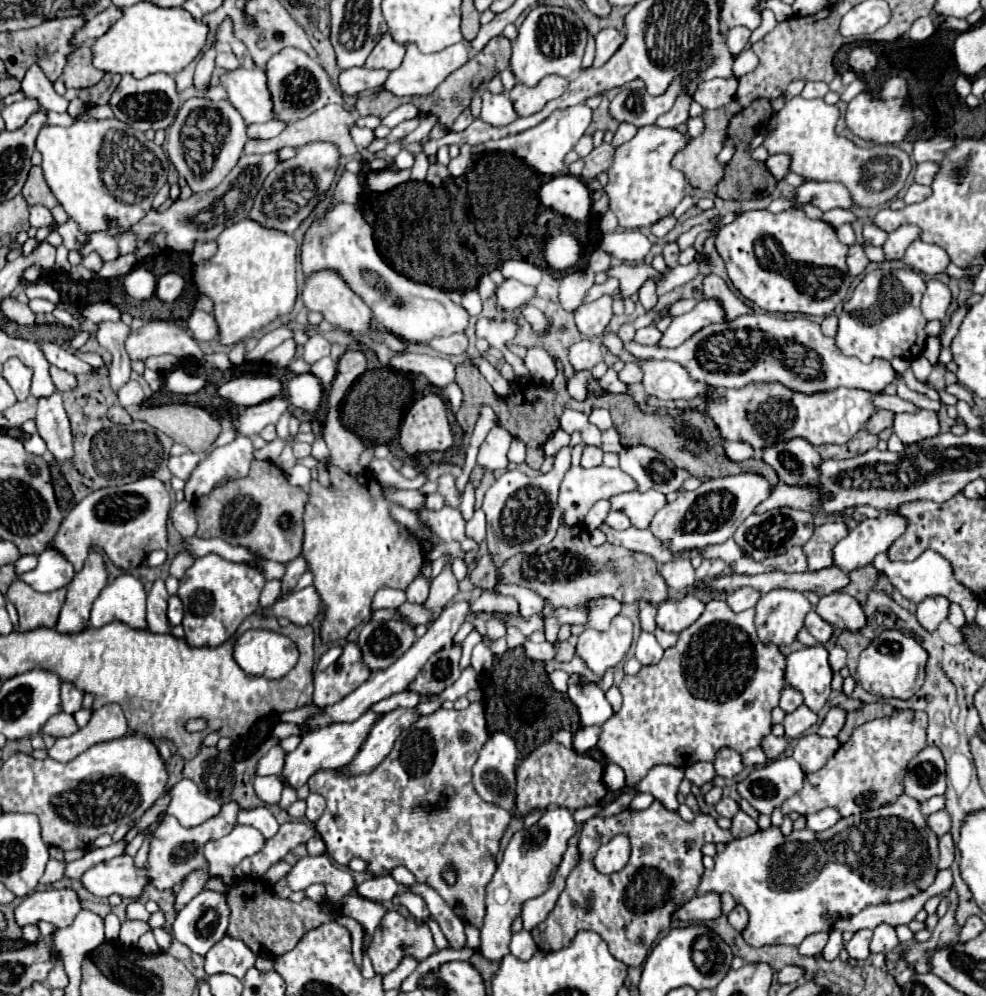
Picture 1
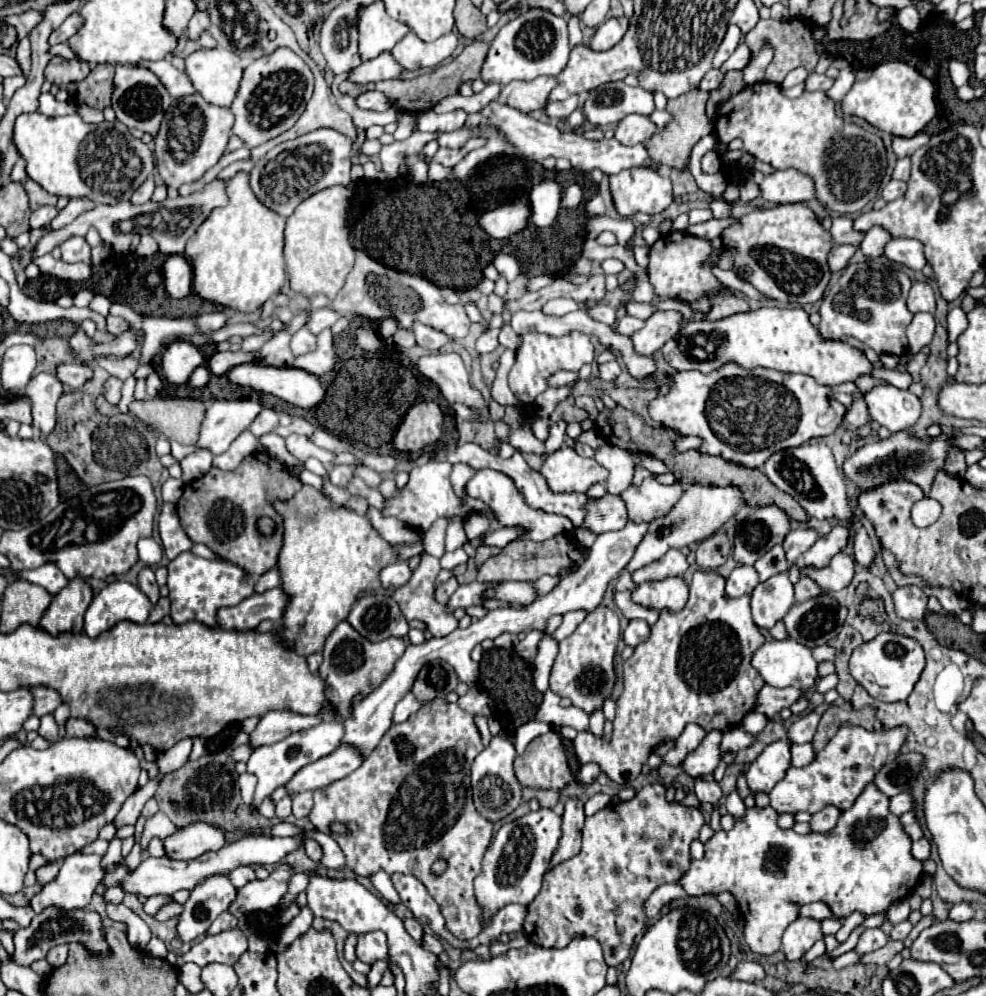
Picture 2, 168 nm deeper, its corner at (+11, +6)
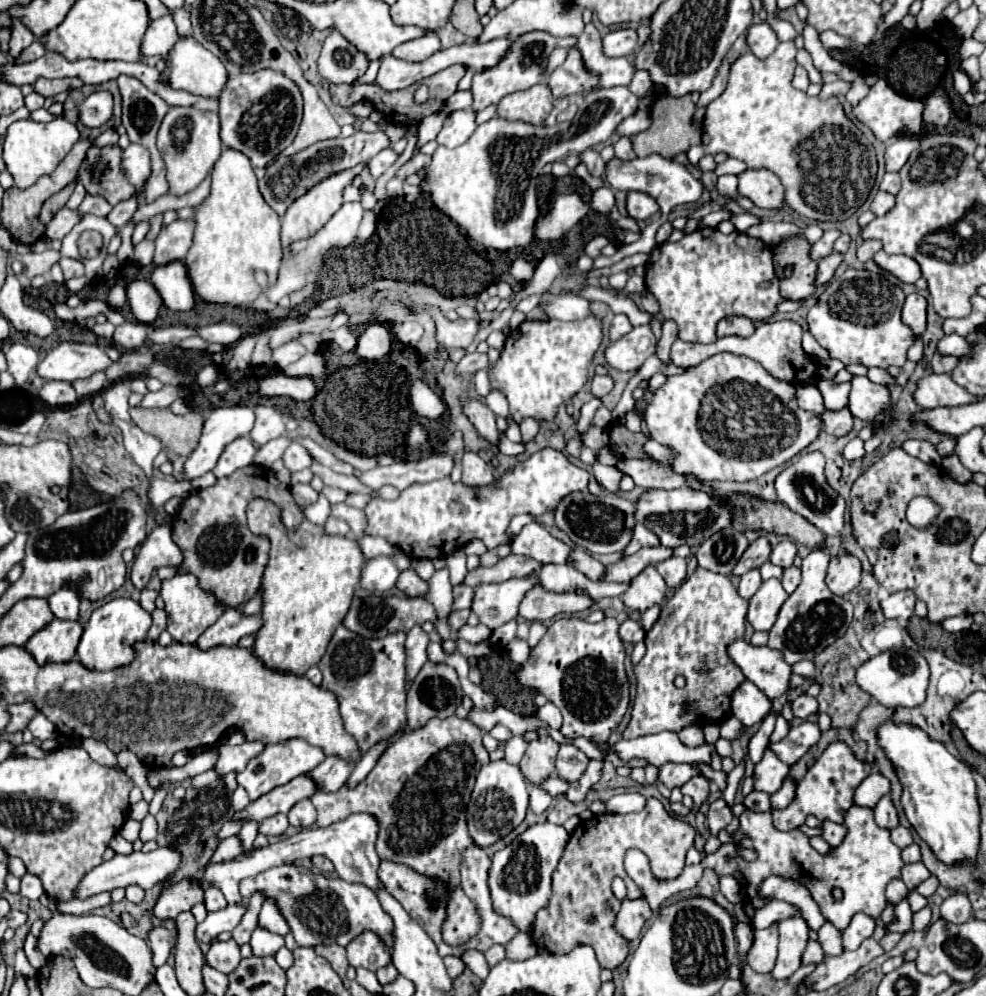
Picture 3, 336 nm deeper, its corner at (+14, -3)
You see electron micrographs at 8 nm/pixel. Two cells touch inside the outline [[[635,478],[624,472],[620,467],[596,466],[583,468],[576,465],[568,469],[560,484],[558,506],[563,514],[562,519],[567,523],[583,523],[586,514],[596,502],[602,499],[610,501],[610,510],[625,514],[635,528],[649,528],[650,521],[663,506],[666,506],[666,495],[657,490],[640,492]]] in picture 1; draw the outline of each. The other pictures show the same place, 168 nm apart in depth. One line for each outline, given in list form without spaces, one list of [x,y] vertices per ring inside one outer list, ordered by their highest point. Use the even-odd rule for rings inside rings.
[[[571,465],[559,488],[558,506],[563,514],[562,519],[571,524],[583,523],[586,514],[596,502],[616,496],[616,494],[631,492],[637,488],[638,484],[635,478],[622,471],[620,467],[601,465],[593,468],[583,468],[582,465]]]
[[[637,489],[608,497],[610,510],[625,514],[635,528],[649,528],[650,521],[663,506],[666,506],[666,495],[657,490],[640,492]]]

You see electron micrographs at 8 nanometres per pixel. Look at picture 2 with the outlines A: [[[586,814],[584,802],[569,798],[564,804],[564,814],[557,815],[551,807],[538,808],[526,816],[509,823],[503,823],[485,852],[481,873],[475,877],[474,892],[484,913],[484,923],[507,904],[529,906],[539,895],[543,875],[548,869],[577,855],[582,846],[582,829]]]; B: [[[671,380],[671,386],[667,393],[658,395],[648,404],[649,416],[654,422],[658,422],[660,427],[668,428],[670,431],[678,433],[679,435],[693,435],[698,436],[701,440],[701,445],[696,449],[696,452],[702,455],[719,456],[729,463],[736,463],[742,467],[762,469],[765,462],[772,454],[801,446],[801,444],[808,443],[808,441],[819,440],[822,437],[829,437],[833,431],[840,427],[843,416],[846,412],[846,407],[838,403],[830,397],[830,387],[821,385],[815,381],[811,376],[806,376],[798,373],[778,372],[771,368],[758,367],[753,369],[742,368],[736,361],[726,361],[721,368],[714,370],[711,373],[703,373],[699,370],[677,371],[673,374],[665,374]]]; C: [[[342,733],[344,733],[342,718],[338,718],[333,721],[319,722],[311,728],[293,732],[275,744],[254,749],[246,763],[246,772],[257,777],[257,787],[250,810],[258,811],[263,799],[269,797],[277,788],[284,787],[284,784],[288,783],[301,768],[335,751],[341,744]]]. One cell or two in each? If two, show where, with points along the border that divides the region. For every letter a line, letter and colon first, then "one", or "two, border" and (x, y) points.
A: two, border (562, 816), (561, 837), (556, 850), (550, 858), (548, 868)
B: one
C: one

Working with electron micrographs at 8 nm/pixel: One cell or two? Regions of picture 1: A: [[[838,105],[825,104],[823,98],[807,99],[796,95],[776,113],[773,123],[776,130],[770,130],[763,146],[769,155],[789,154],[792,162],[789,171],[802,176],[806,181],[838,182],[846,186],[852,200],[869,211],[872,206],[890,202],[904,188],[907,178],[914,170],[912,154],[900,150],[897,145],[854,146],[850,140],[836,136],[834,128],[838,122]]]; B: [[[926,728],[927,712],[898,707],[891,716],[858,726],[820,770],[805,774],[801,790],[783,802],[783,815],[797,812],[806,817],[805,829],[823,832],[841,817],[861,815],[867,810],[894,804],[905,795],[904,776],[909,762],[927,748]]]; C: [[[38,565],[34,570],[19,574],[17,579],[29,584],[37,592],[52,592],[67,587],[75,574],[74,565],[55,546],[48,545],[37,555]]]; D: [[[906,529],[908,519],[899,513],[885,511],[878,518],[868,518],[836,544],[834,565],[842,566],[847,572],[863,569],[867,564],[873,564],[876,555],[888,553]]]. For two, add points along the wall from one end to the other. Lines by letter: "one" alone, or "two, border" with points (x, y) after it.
A: one
B: two, border (804, 816), (826, 806), (834, 808), (841, 816)
C: one
D: one

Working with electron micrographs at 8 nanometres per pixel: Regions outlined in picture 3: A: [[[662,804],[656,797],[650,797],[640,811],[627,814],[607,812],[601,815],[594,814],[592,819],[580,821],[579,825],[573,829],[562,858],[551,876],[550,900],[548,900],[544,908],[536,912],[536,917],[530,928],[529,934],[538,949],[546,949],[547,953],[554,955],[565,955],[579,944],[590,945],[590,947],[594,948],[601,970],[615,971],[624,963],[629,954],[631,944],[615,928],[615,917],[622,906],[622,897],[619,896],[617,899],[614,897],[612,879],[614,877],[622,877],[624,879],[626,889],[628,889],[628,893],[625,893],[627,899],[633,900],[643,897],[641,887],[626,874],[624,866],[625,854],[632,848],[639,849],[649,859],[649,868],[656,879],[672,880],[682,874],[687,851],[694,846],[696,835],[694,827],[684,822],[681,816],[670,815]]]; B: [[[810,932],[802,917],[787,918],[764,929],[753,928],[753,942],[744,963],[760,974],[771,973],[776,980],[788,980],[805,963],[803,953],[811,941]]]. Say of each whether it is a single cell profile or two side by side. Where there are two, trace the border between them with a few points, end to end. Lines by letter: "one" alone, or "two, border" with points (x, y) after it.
A: one
B: two, border (779, 923), (776, 960), (771, 972)

